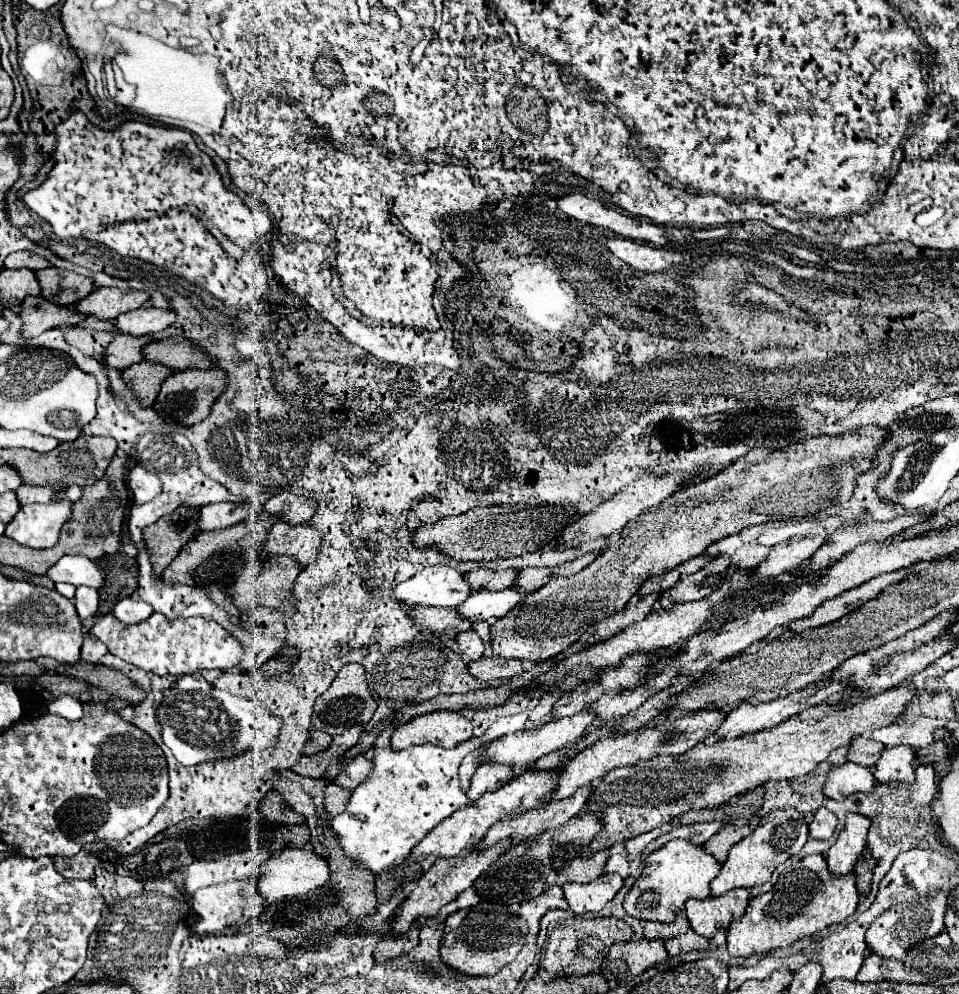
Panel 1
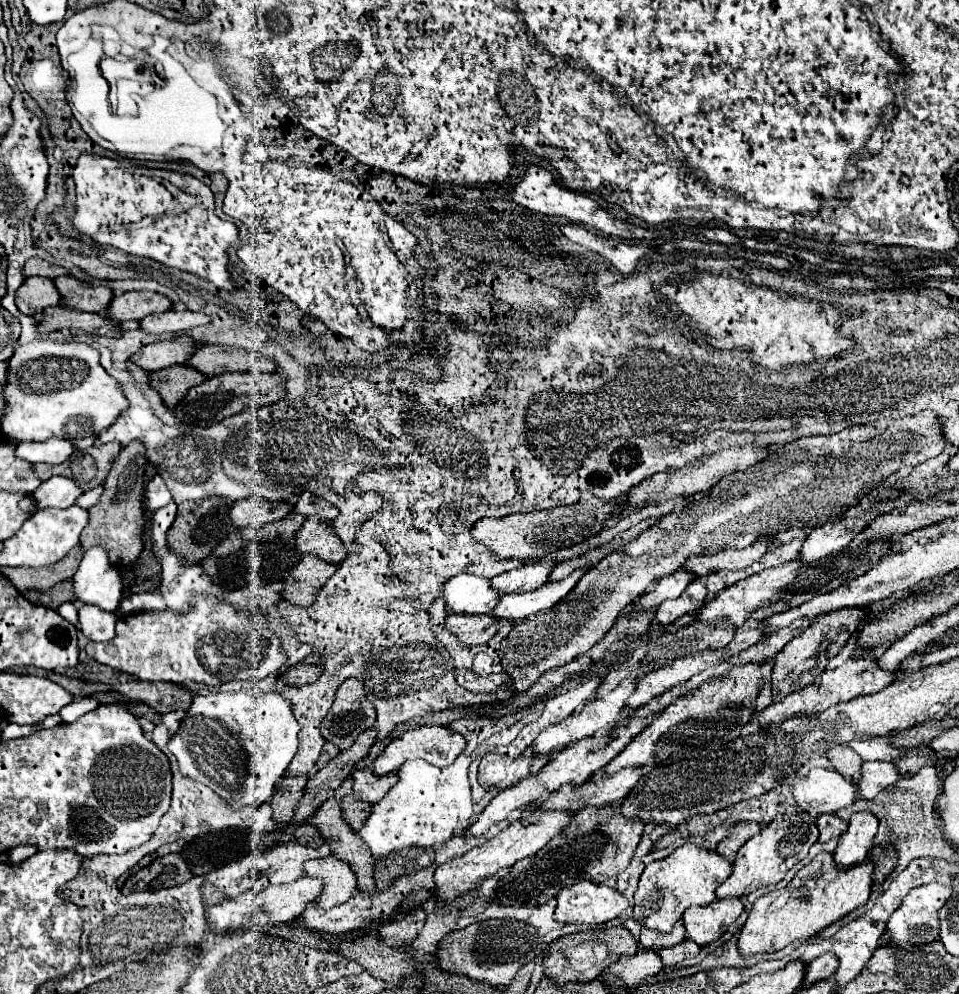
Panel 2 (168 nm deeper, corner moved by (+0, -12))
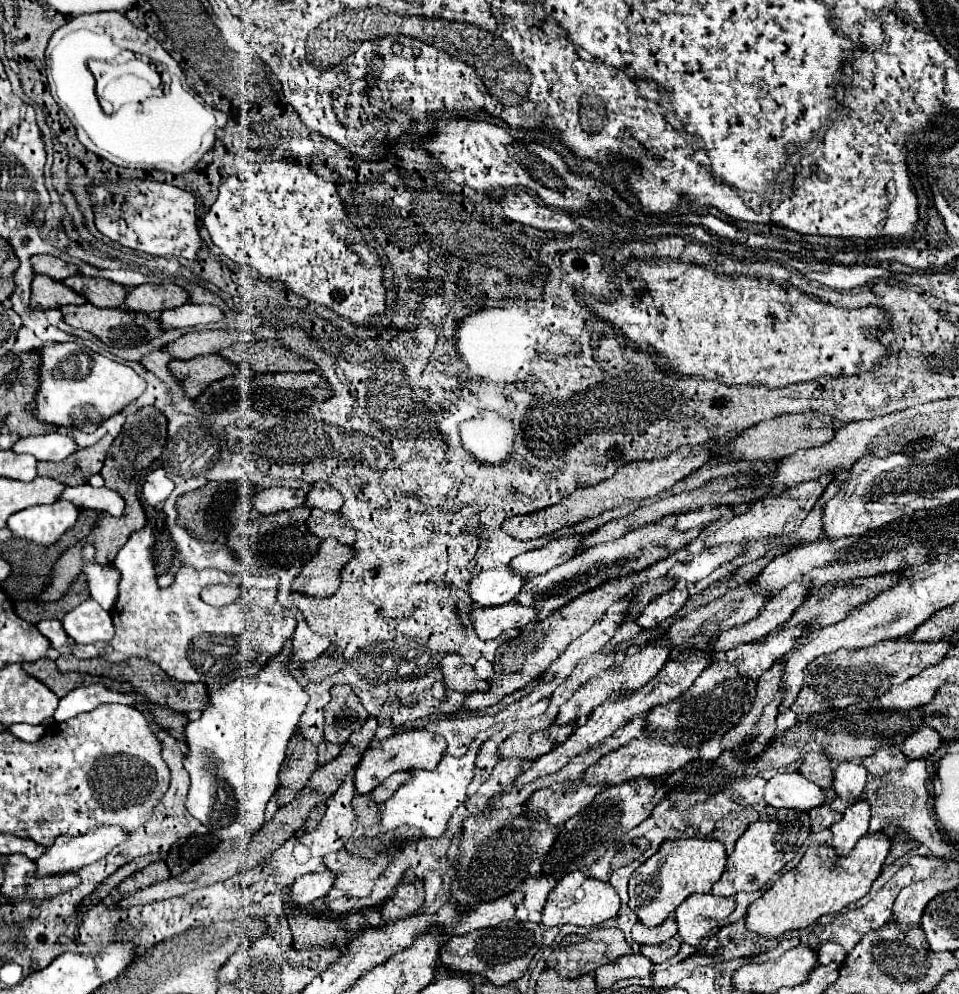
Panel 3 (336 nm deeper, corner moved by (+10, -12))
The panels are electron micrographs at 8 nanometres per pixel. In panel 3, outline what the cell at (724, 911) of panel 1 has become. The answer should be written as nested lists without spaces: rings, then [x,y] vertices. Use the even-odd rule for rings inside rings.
[[[690,895],[676,907],[678,935],[688,945],[700,945],[702,939],[734,911],[734,907],[734,897]]]

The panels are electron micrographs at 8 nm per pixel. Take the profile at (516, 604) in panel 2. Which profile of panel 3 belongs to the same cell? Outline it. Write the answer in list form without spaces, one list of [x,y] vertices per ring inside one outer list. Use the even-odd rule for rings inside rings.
[[[668,515],[656,523],[640,527],[638,531],[628,533],[616,541],[610,541],[610,543],[598,545],[594,549],[588,549],[580,555],[574,555],[570,561],[550,569],[546,575],[538,575],[538,577],[528,579],[514,601],[520,605],[534,607],[538,611],[538,617],[542,619],[548,613],[552,613],[554,609],[560,609],[564,605],[564,601],[570,601],[576,595],[586,593],[586,591],[602,585],[608,579],[626,575],[630,571],[644,569],[644,567],[668,557],[670,553],[684,549],[692,539],[696,539],[700,535],[702,529],[698,529],[698,533],[674,533],[674,517],[676,515]]]

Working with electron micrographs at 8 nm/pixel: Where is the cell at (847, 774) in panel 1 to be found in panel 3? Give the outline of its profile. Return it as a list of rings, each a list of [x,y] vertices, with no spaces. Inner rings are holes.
[[[778,773],[766,783],[766,801],[772,807],[810,811],[826,803],[826,793],[816,783],[808,781],[802,773]]]

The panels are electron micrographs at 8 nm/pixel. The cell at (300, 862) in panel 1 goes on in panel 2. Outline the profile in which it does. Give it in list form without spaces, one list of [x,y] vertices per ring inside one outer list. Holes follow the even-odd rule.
[[[334,855],[308,861],[306,873],[310,877],[318,877],[324,881],[324,893],[316,901],[316,905],[320,905],[324,909],[342,905],[358,891],[356,873],[352,871],[352,867]]]

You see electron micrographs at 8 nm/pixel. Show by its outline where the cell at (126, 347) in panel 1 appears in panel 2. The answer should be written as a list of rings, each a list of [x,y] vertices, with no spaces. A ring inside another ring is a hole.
[[[182,335],[176,339],[156,341],[152,345],[142,347],[138,353],[132,355],[132,361],[146,371],[158,371],[176,363],[186,363],[194,355],[196,347],[198,343],[192,337]]]

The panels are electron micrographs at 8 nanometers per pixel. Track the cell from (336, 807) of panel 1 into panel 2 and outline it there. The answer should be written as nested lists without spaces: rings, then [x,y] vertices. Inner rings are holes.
[[[346,795],[342,799],[342,817],[352,829],[358,831],[358,827],[364,823],[364,817],[368,817],[368,813],[372,813],[372,805],[362,803],[352,795]]]

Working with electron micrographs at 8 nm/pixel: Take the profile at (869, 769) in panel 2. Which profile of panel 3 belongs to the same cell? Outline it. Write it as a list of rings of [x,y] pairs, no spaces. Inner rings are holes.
[[[838,763],[834,769],[834,789],[842,801],[854,803],[862,795],[868,781],[868,771],[860,763]]]

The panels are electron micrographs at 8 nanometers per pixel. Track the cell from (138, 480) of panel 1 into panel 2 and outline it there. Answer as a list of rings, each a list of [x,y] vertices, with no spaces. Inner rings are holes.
[[[156,475],[146,485],[146,507],[150,511],[156,511],[156,509],[168,505],[170,503],[170,497],[172,497],[172,493],[170,493],[170,489],[166,487],[166,483],[164,483],[164,479],[160,475]]]

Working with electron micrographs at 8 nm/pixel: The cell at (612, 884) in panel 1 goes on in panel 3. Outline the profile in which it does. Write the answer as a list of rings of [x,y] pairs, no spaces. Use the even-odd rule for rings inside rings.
[[[572,871],[568,875],[564,875],[558,881],[558,885],[550,891],[544,911],[542,911],[542,925],[556,927],[556,925],[572,923],[572,925],[592,927],[596,923],[612,919],[618,913],[618,909],[620,909],[620,897],[610,883],[590,879],[582,871]]]

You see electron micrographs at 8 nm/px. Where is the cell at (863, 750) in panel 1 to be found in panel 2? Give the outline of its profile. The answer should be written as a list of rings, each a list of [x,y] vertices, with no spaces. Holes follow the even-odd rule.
[[[834,745],[828,749],[826,757],[830,759],[832,767],[846,779],[852,783],[860,781],[860,767],[862,767],[862,759],[860,755],[856,755],[852,749],[848,749],[846,745]]]

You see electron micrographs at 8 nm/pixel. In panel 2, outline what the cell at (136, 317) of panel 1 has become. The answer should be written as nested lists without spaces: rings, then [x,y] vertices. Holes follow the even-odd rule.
[[[170,309],[166,313],[152,313],[146,319],[142,319],[142,329],[148,333],[178,333],[178,331],[188,331],[198,325],[208,325],[210,317],[204,313],[194,313],[194,311],[176,311]]]

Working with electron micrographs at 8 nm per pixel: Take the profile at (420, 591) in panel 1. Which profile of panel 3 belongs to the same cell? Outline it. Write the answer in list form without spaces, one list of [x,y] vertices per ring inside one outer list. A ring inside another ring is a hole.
[[[502,565],[498,569],[482,571],[470,577],[468,583],[468,595],[474,607],[496,607],[510,603],[514,599],[514,593],[522,589],[526,579],[512,573],[508,565]]]

